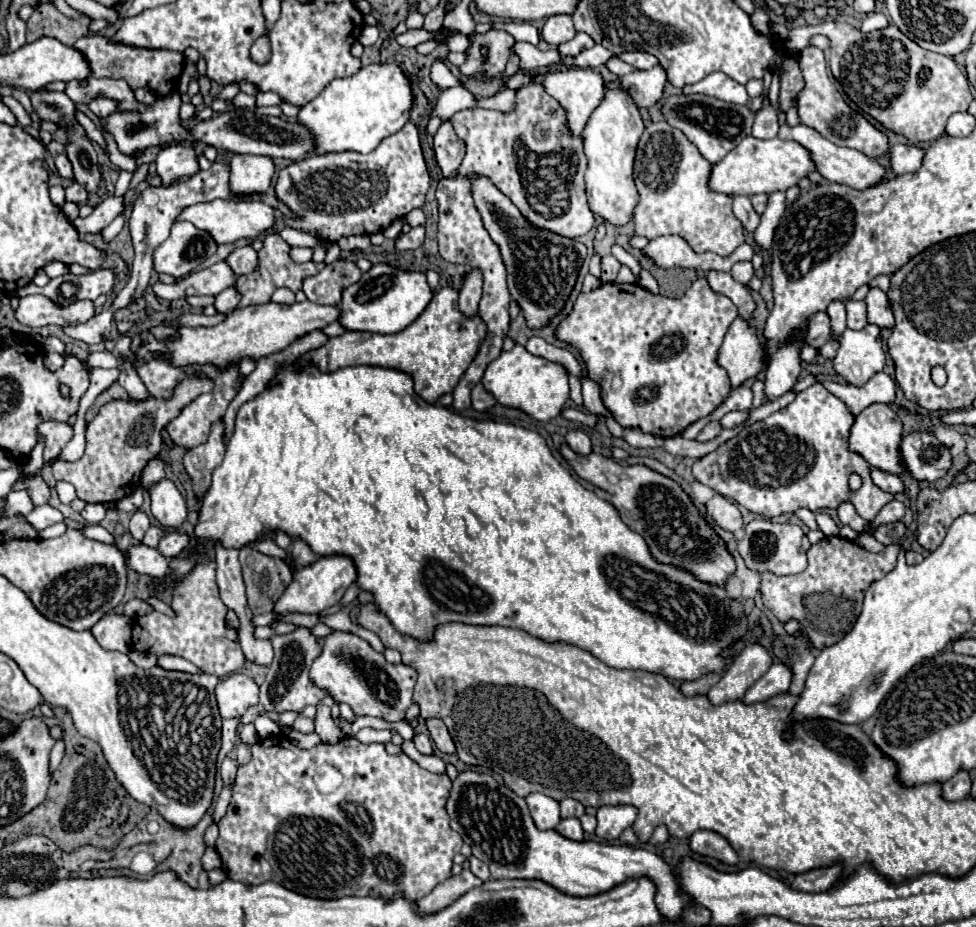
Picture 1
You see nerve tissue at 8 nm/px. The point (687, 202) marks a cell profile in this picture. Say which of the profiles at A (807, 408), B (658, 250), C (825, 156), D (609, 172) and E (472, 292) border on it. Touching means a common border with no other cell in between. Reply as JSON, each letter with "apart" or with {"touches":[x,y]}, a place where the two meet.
{"A":"apart","B":{"touches":[695,251]},"C":"apart","D":{"touches":[632,173]},"E":"apart"}

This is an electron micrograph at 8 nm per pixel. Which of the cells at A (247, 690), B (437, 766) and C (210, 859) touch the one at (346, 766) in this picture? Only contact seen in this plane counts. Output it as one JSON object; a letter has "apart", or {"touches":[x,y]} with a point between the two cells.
{"A":"apart","B":{"touches":[420,765]},"C":{"touches":[219,856]}}

